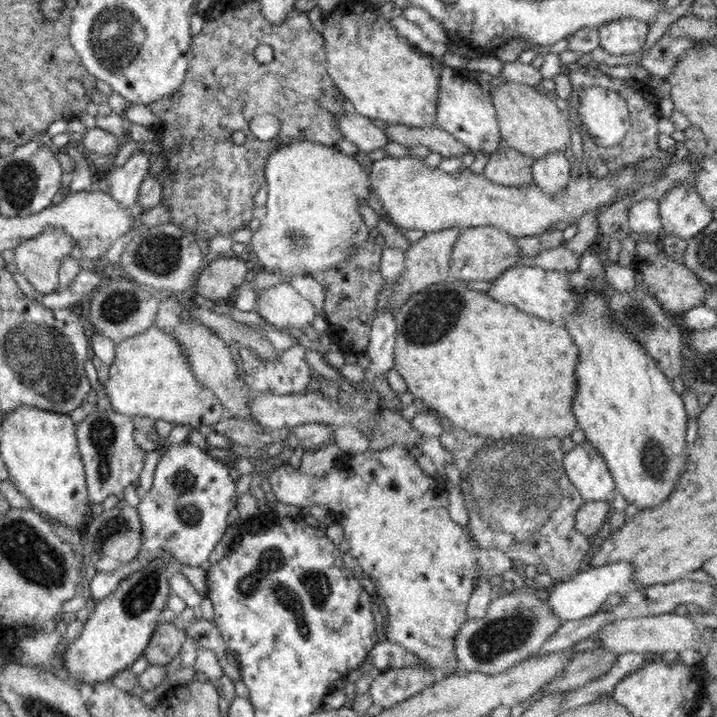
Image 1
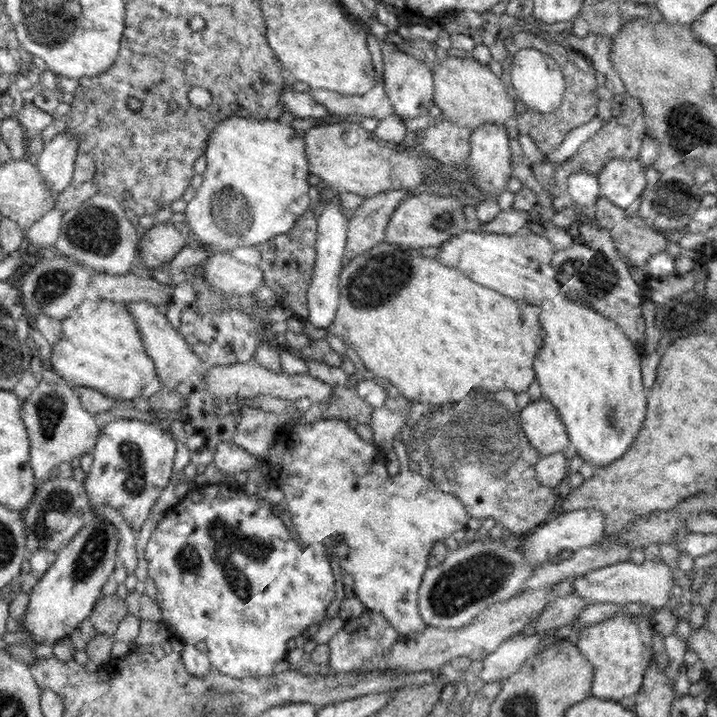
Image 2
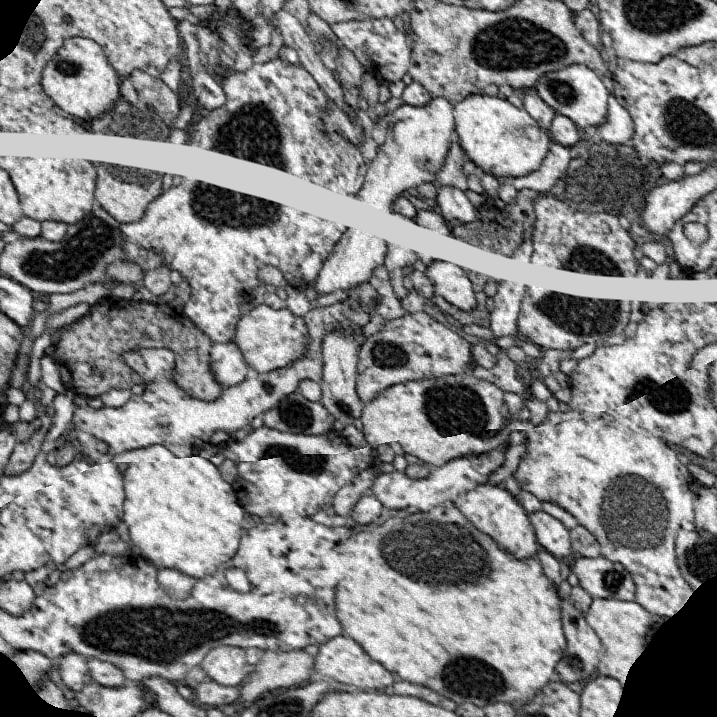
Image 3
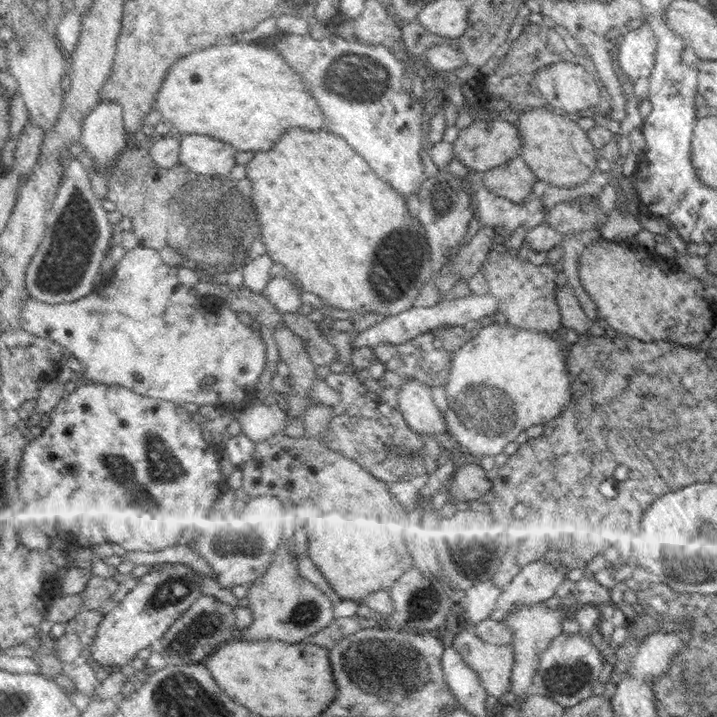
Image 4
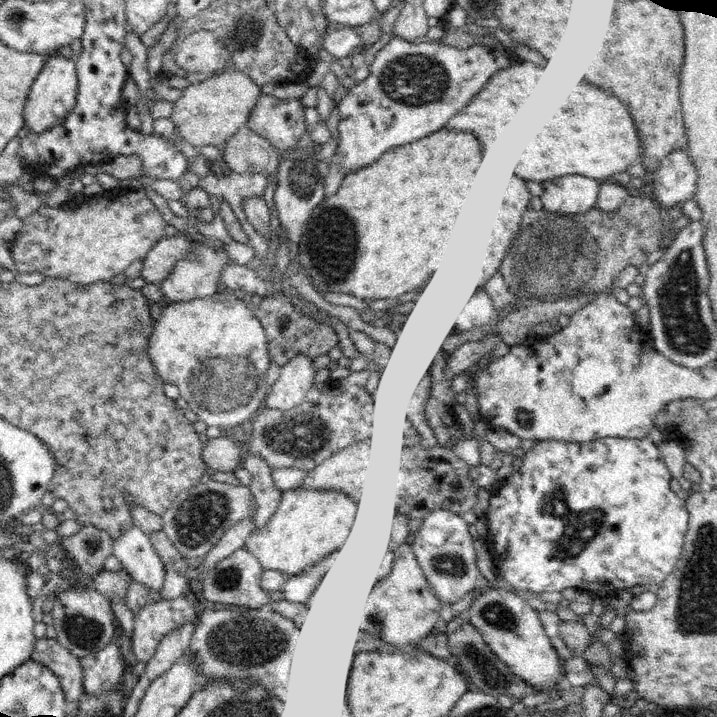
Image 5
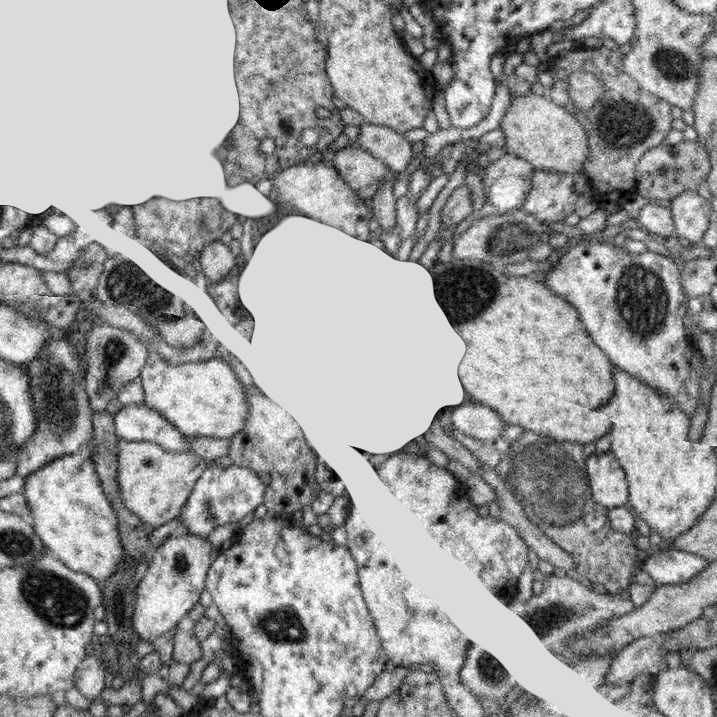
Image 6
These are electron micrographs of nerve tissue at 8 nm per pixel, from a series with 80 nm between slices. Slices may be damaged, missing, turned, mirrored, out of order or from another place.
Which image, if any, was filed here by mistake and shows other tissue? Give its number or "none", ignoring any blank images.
3

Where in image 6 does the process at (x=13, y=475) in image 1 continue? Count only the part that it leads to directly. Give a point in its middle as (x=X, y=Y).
(x=70, y=514)

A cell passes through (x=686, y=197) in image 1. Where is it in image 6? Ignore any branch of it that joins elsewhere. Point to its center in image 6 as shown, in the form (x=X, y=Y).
(x=691, y=213)

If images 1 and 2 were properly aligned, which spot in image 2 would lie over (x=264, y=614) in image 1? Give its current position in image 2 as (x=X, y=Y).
(x=205, y=583)

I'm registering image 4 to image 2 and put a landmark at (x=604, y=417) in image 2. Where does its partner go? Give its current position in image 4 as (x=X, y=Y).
(x=211, y=93)

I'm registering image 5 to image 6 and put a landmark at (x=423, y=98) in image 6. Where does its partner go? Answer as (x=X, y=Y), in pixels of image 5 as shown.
(x=141, y=200)

